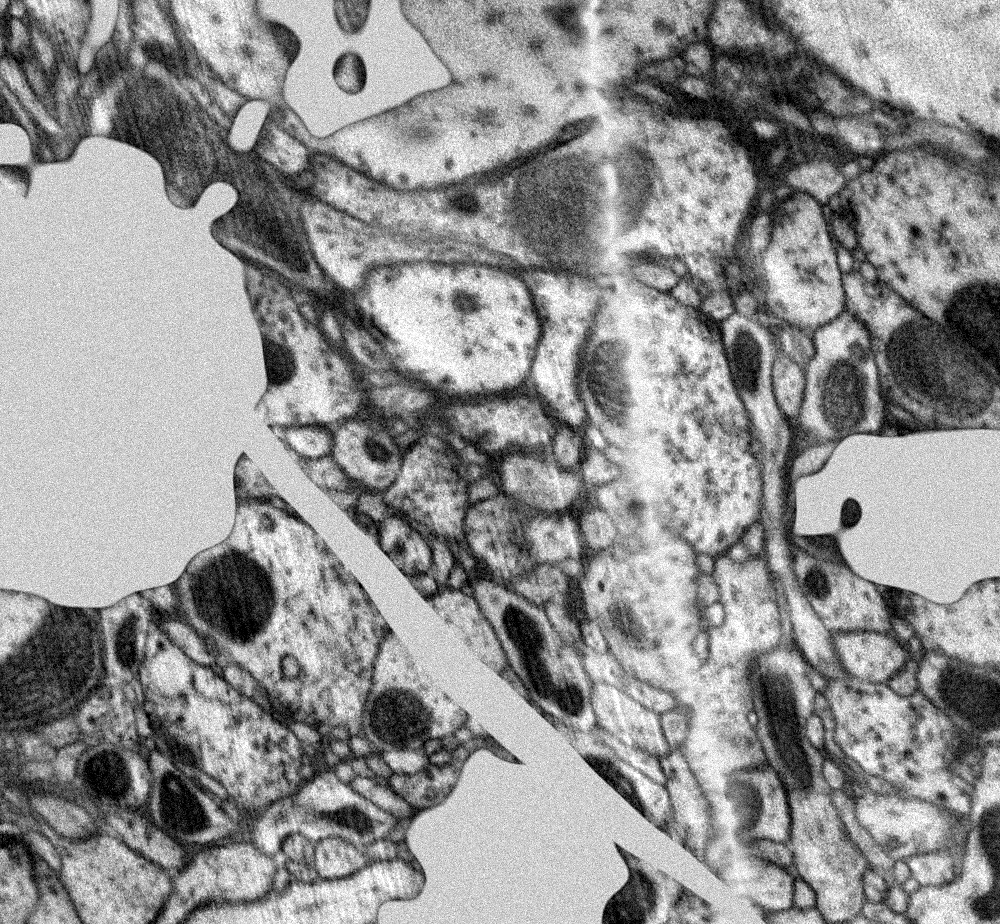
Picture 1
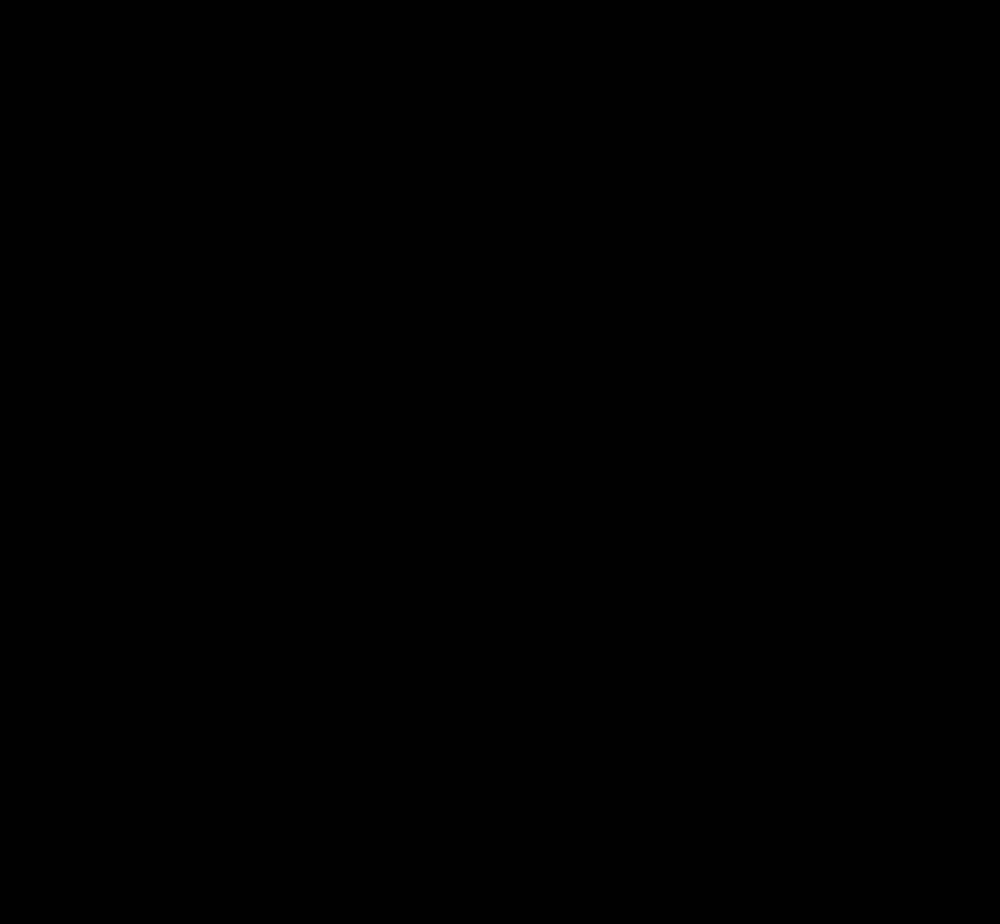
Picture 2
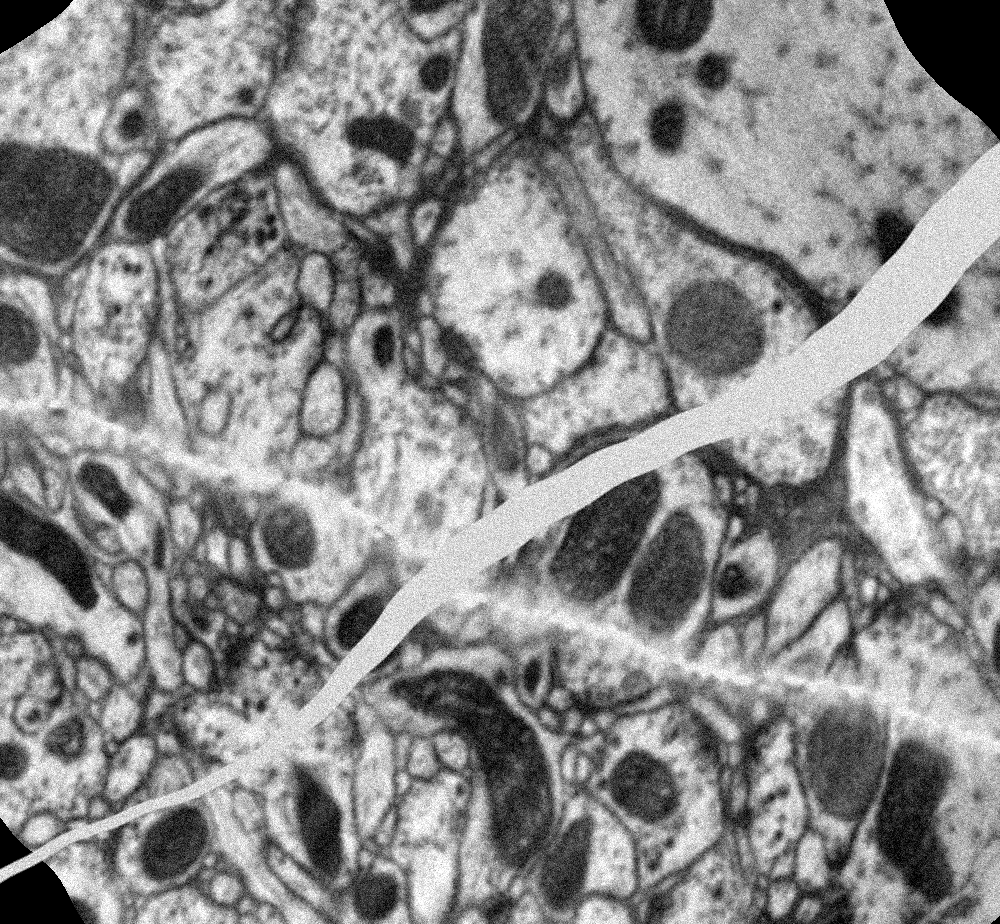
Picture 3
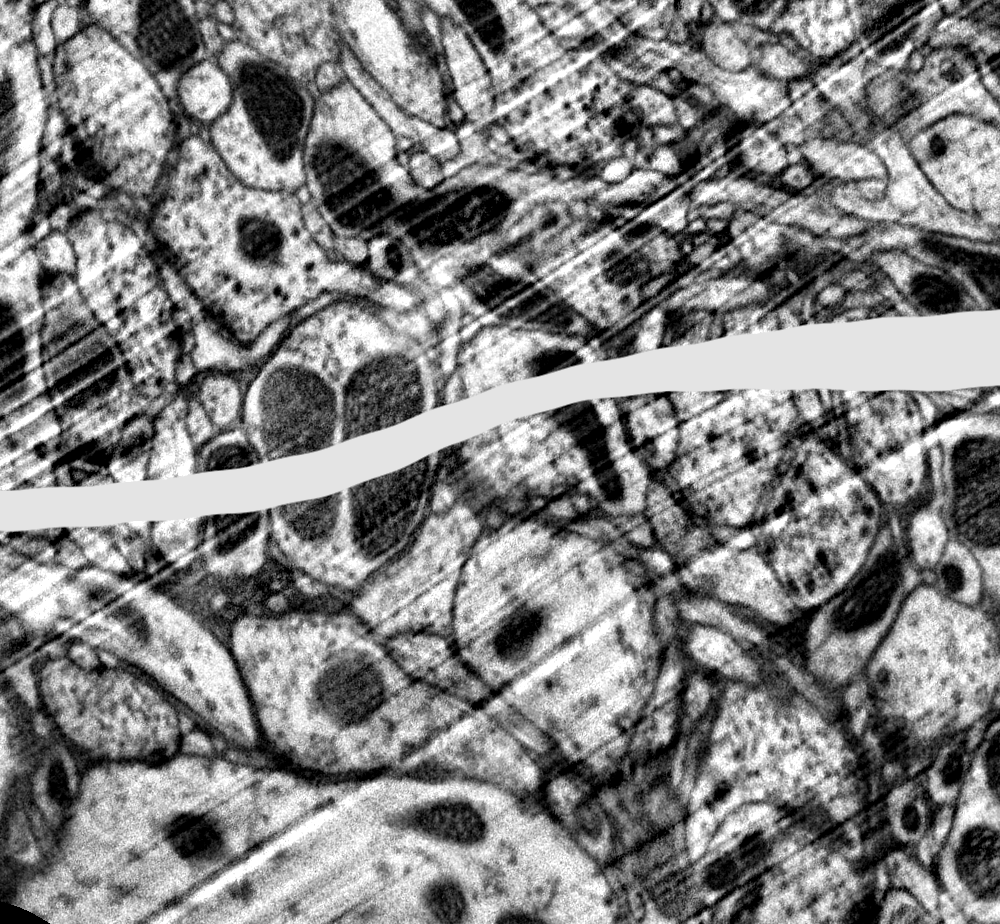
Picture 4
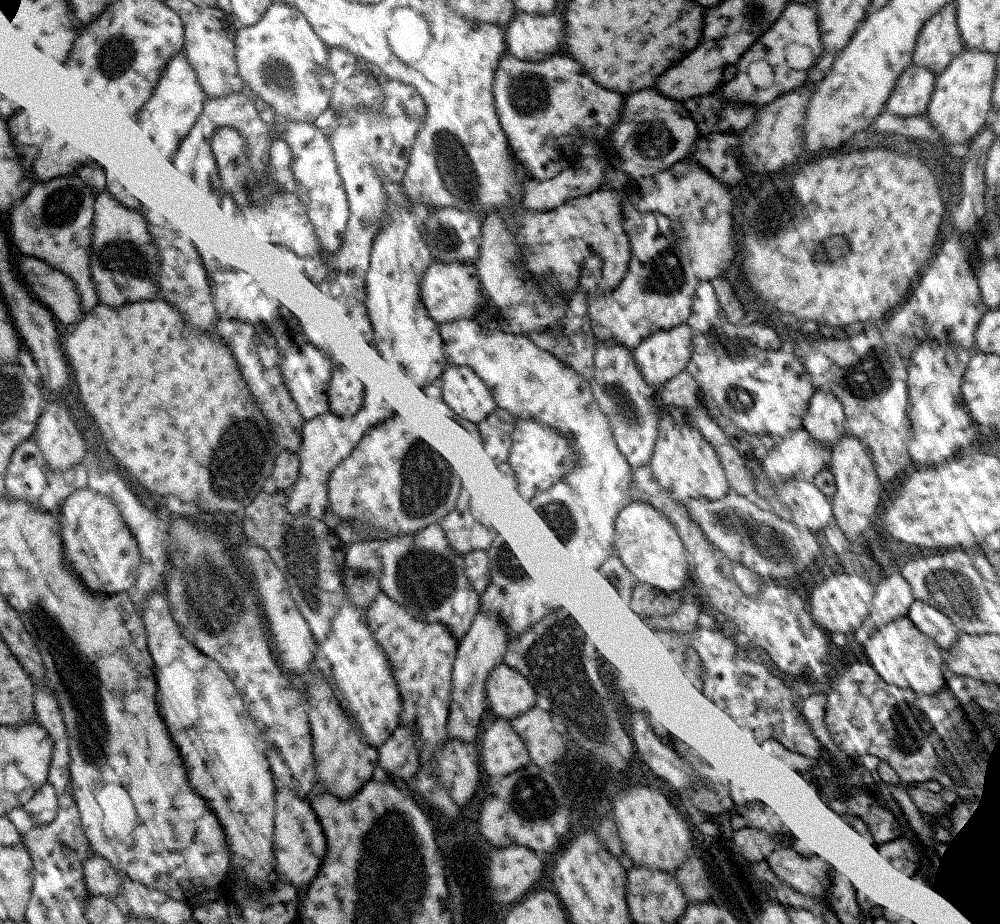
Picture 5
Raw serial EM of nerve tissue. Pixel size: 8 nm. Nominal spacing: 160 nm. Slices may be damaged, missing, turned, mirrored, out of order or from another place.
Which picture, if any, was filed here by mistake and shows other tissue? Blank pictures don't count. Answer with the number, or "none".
5

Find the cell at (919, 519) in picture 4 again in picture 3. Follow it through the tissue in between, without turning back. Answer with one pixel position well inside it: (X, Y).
(133, 166)

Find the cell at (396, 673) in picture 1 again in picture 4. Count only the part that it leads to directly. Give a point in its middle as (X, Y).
(589, 263)

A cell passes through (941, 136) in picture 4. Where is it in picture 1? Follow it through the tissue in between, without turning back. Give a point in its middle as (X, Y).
(118, 894)

